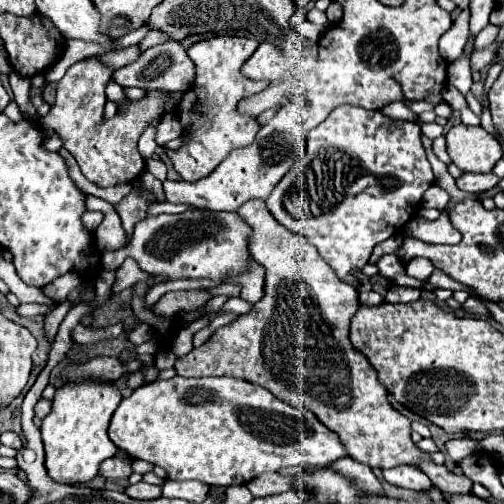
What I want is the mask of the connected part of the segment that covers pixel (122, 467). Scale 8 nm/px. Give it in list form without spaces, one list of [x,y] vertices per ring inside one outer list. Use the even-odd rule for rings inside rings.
[[[111,457],[101,463],[99,473],[107,479],[125,479],[131,475],[131,465],[127,461],[121,461],[117,457]]]

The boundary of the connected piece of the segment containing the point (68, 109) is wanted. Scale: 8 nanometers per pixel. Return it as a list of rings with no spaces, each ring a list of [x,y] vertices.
[[[95,59],[77,61],[57,83],[57,99],[50,111],[39,119],[44,129],[52,129],[63,139],[63,147],[77,159],[81,173],[97,187],[131,183],[143,175],[145,159],[137,149],[137,141],[153,121],[163,117],[169,101],[173,101],[173,107],[177,107],[181,105],[183,97],[180,92],[149,91],[140,100],[127,100],[115,117],[103,119],[103,109],[107,103],[105,85],[109,75],[111,67],[105,67]]]

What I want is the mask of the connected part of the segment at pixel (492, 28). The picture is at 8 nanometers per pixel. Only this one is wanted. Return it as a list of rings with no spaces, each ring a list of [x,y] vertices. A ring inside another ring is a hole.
[[[489,23],[479,32],[475,39],[474,48],[479,49],[491,44],[499,33],[499,27]]]

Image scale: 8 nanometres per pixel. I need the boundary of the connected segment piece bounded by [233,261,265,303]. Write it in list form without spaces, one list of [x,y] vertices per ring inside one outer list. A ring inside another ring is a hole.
[[[253,261],[249,271],[245,271],[243,275],[239,275],[233,281],[233,283],[239,283],[243,287],[241,289],[241,299],[249,301],[249,303],[257,303],[263,297],[263,277],[265,277],[263,267]]]

